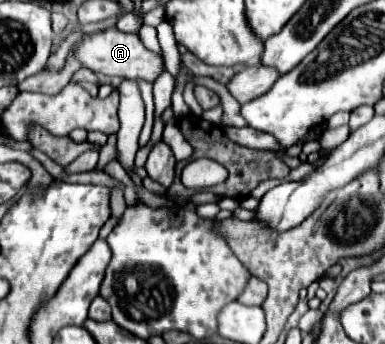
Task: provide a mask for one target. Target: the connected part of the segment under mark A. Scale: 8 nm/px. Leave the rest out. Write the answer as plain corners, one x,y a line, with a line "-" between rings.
112,27
108,31
84,35
80,39
80,43
78,43
76,57
78,57
78,61
84,67
88,67
92,71
98,71
98,73
104,73
104,75
122,77
122,79
142,79
142,81
154,83
166,71
164,57
160,53
154,53
154,51
146,49
138,35
122,33
116,27

